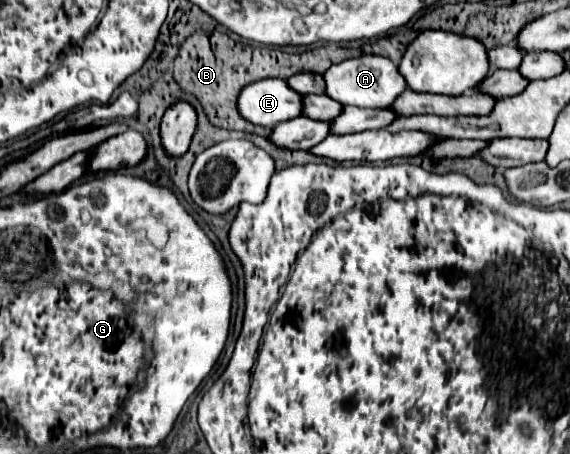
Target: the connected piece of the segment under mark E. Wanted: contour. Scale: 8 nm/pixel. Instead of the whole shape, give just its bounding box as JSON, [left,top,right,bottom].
[238,78,302,128]

